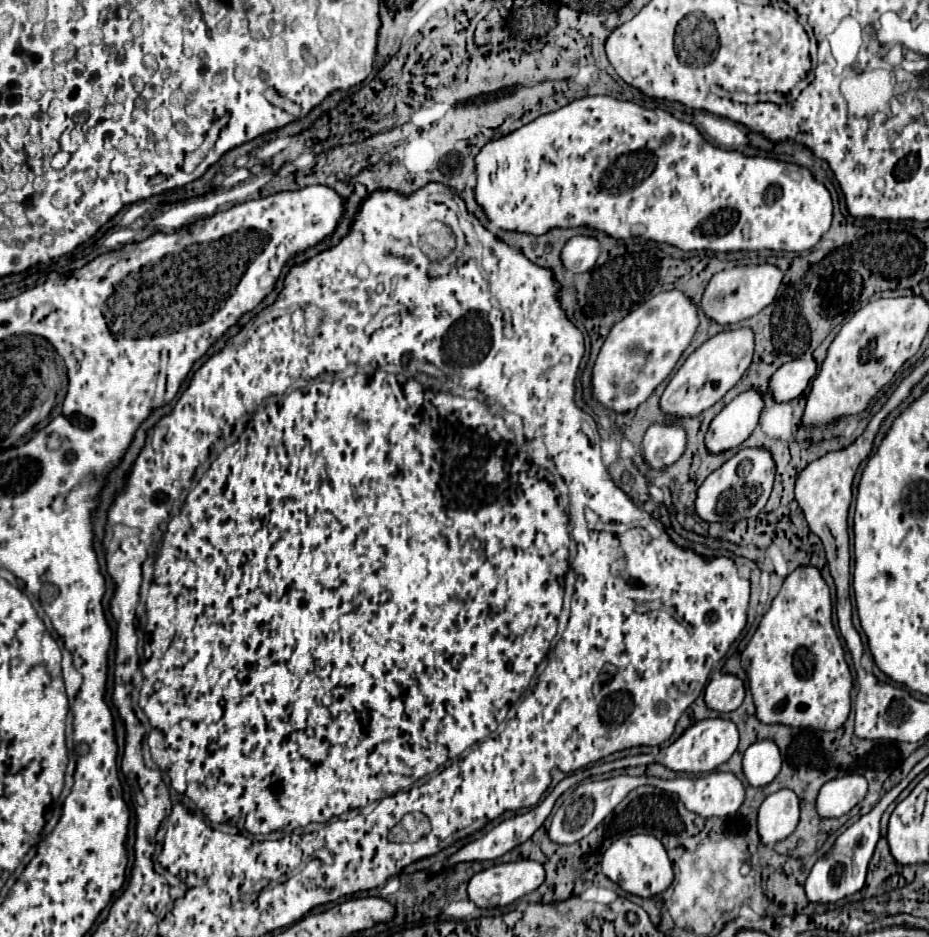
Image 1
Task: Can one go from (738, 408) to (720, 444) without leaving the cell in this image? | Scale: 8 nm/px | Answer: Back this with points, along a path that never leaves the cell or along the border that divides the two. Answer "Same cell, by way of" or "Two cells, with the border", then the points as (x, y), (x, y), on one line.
Same cell, by way of (729, 426)

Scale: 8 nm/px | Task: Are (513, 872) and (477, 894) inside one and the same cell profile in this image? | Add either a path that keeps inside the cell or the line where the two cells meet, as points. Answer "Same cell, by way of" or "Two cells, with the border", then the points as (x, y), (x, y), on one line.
Same cell, by way of (493, 881)

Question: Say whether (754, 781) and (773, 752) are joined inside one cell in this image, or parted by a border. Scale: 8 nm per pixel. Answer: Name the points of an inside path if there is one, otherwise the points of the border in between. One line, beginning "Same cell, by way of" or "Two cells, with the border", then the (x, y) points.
Same cell, by way of (765, 766)

